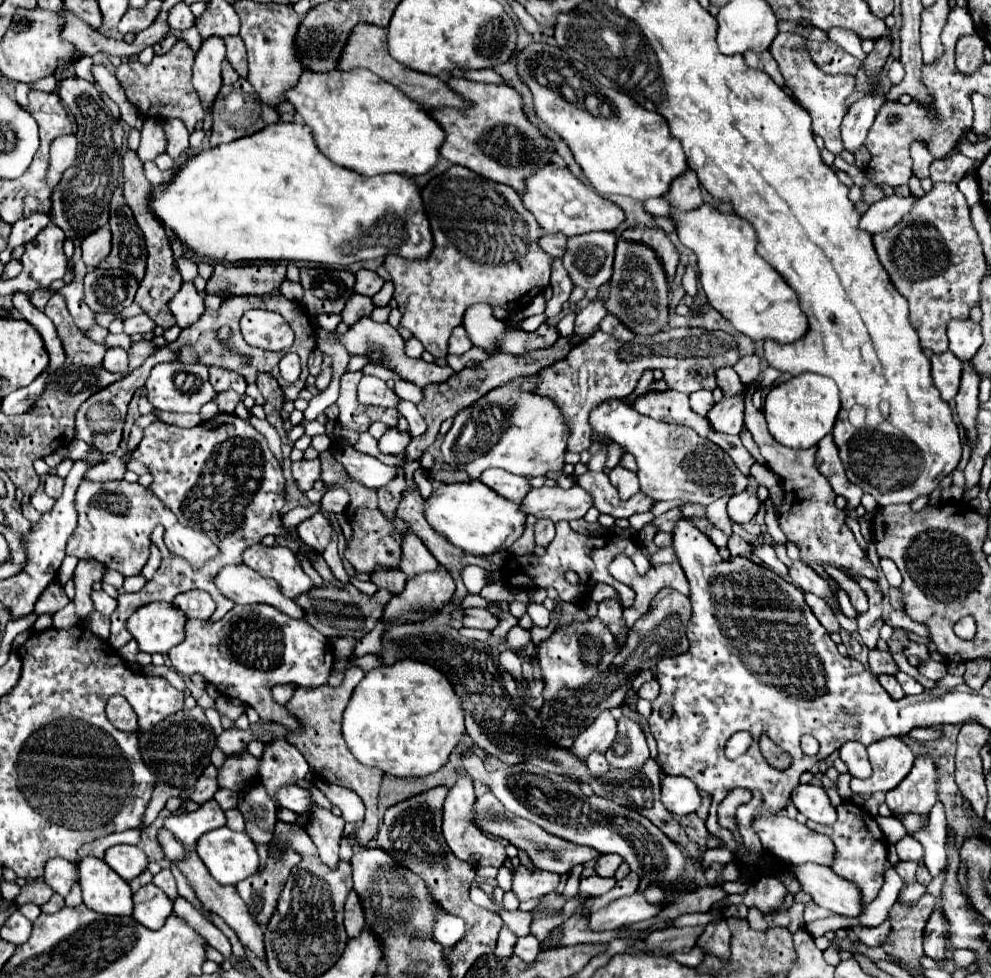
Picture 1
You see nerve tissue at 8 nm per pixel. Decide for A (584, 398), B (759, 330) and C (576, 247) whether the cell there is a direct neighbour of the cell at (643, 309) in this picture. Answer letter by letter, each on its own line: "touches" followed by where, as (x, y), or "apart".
A: touches (653, 334)
B: apart
C: touches (613, 259)

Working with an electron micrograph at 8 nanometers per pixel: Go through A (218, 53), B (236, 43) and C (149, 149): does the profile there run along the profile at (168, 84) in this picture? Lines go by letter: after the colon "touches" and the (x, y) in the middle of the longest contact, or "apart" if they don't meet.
A: touches (195, 90)
B: apart
C: touches (153, 117)

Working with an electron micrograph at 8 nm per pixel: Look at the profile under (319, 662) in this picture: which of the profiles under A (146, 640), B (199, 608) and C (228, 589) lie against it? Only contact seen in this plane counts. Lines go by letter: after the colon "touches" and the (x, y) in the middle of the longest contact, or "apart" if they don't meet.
A: touches (182, 641)
B: touches (198, 619)
C: touches (271, 606)

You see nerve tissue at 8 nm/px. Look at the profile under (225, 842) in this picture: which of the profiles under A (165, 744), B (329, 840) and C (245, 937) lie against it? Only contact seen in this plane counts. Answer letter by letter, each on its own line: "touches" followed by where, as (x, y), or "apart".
A: apart
B: apart
C: touches (209, 871)

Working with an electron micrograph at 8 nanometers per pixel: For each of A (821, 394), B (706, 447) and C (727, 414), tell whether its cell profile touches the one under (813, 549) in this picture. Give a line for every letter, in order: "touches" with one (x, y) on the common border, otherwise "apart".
A: touches (778, 441)
B: apart
C: touches (744, 408)

